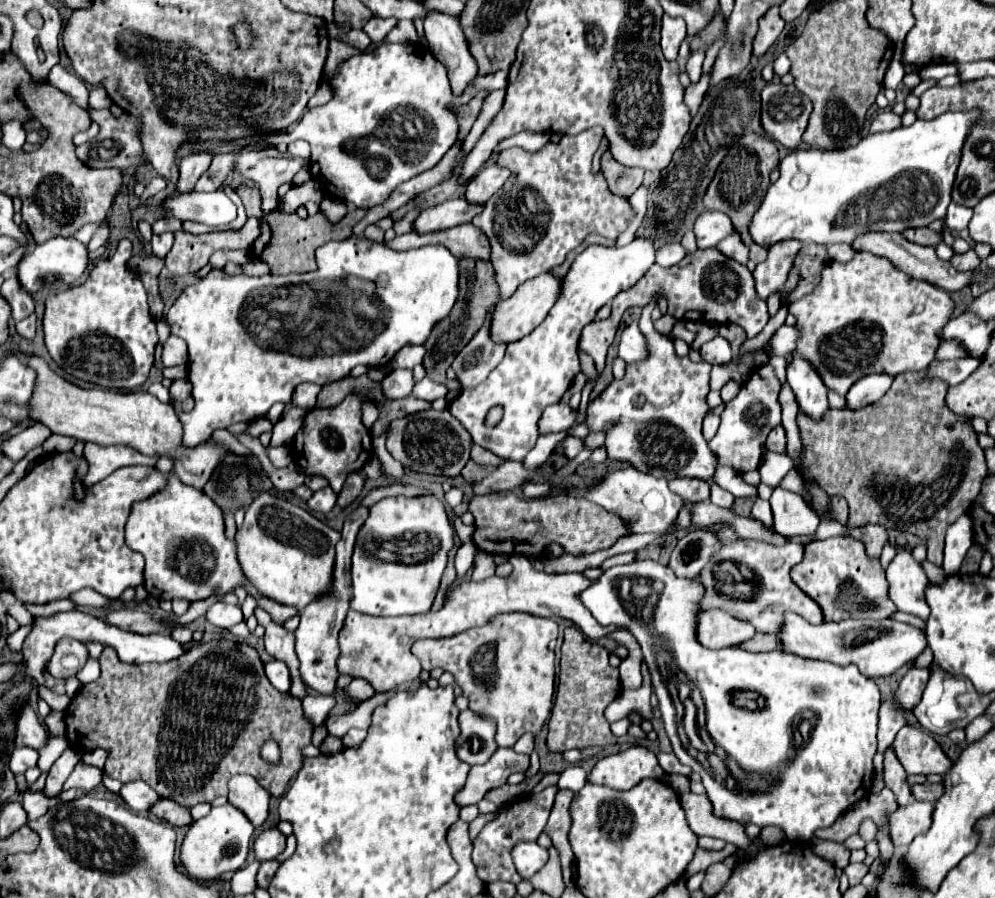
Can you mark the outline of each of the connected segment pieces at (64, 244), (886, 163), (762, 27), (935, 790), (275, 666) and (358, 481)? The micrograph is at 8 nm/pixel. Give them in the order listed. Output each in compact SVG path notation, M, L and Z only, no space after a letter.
M53 237L41 245L35 245L33 251L27 251L19 259L17 279L19 279L19 285L23 291L37 293L43 287L47 275L59 275L63 279L63 283L71 285L71 283L75 283L75 279L79 279L85 273L87 265L89 265L87 247L83 243L77 243L73 237Z
M979 109L955 113L949 111L933 121L917 119L911 127L867 135L857 147L837 151L791 151L785 159L781 159L781 179L769 185L765 199L753 213L749 223L749 235L753 243L761 247L771 247L785 239L813 241L819 245L851 243L857 235L861 235L861 231L897 231L897 227L923 227L937 219L943 221L961 161L963 143L973 123L979 123L979 119Z
M771 7L761 19L759 19L759 31L753 39L753 55L761 57L765 51L775 43L779 33L783 31L785 21L779 17L779 7Z
M923 783L923 785L913 785L911 793L919 801L929 801L935 803L943 795L943 785L941 783Z
M271 661L271 663L267 663L267 665L265 665L265 675L267 675L269 683L271 683L277 691L281 691L281 693L289 691L289 669L285 667L285 663L281 663L281 661Z
M361 469L361 471L355 471L353 475L349 475L349 479L345 481L343 491L341 491L339 497L337 497L337 505L339 505L339 507L347 507L347 505L351 505L351 503L359 497L359 493L361 493L365 481L367 481L367 477L365 477L363 469Z

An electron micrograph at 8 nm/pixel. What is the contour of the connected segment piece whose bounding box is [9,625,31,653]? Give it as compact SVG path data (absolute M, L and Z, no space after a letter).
M25 625L25 627L19 627L19 631L15 631L9 639L9 651L11 653L19 653L21 651L21 645L23 645L23 639L27 637L27 631L31 629L31 625Z

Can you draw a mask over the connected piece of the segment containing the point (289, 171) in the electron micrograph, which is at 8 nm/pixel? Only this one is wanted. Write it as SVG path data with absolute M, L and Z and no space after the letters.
M259 149L259 151L245 151L239 153L239 161L243 157L243 167L247 167L247 171L243 173L245 183L253 183L259 187L261 193L261 211L269 213L277 207L277 189L283 183L291 183L291 179L295 177L295 173L305 165L303 159L291 157L291 155L281 155L277 149Z

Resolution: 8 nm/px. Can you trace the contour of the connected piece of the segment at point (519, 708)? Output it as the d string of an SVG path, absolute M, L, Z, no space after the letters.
M501 613L501 615L495 615L485 627L483 627L483 633L487 635L487 637L453 637L453 639L419 639L419 641L415 641L413 643L413 647L411 647L411 651L413 651L413 655L421 661L421 667L423 669L427 669L427 671L431 671L433 667L441 667L441 669L445 669L445 671L449 671L449 673L453 673L455 675L455 679L457 679L457 685L463 689L463 695L469 699L469 709L473 709L473 711L477 711L477 713L481 713L481 715L489 715L489 717L493 717L495 721L497 721L497 735L495 735L495 741L497 741L497 745L499 747L513 747L515 745L515 741L523 735L523 733L527 733L527 731L531 731L531 733L539 733L541 731L541 727L543 727L543 723L545 723L545 719L549 717L549 711L551 711L551 707L553 707L553 693L555 693L555 653L553 651L549 651L549 641L553 641L553 639L557 639L557 623L553 621L553 619L543 619L543 617L533 617L533 615L529 615L529 613Z

